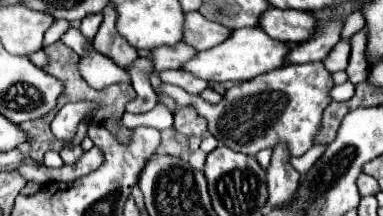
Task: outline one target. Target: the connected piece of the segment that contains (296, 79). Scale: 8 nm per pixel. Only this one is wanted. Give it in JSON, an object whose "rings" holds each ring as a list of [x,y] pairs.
{"rings":[[[322,63],[288,65],[238,83],[226,91],[218,105],[210,105],[200,95],[190,95],[176,85],[162,83],[162,91],[170,95],[180,107],[184,107],[186,101],[192,101],[194,109],[208,121],[208,131],[222,145],[246,155],[256,155],[260,149],[274,147],[278,141],[284,141],[292,157],[300,157],[312,147],[312,137],[320,129],[322,111],[330,103],[330,89],[330,73]]]}

